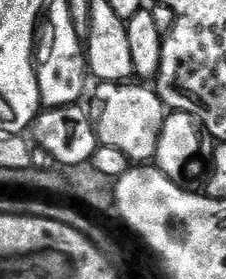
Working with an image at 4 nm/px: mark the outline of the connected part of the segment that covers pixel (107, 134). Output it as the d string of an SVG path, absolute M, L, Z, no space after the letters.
M98 82L95 85L94 110L92 106L94 130L101 145L124 152L131 163L150 164L154 162L168 111L157 89L150 87L149 90L146 84L134 85L120 82Z

